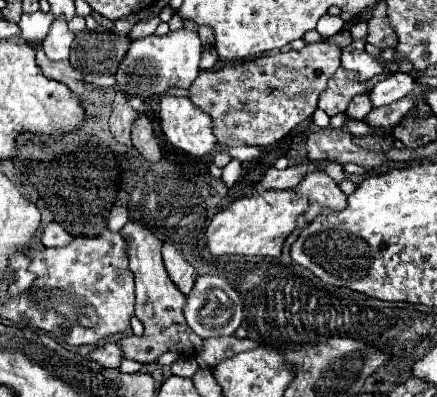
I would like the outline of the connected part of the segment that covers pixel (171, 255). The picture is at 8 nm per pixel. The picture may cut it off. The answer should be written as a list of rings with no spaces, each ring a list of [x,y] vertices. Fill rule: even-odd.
[[[173,244],[163,246],[163,262],[165,262],[167,274],[173,280],[173,284],[177,284],[177,288],[187,296],[195,282],[193,266],[179,254],[179,250]]]

